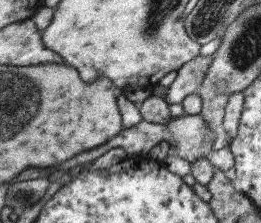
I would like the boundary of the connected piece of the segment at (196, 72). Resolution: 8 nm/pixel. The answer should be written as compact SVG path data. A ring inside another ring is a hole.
M196 56L177 70L175 80L169 85L168 96L164 99L169 105L181 103L191 93L196 92L212 63L212 56Z

